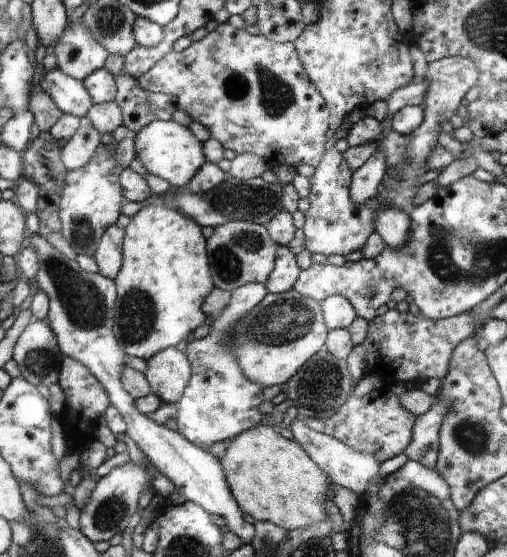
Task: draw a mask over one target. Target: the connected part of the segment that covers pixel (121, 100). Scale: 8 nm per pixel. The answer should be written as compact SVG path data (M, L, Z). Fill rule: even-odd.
M127 73L115 77L117 106L122 112L122 125L137 133L152 120L168 121L177 110L177 101L173 95L146 91Z

